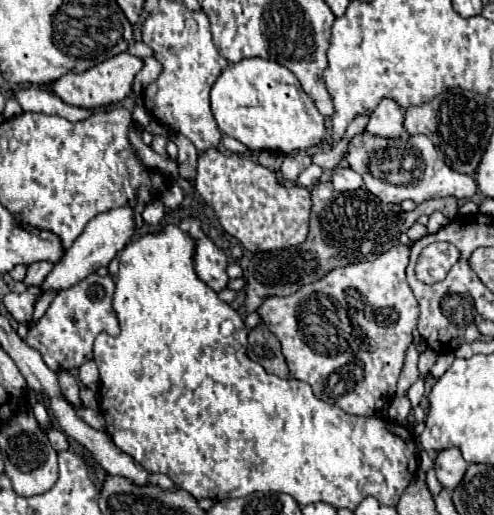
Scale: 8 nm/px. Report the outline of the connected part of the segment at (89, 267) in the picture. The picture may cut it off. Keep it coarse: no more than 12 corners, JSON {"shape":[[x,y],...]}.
{"shape":[[134,201],[94,217],[40,285],[60,291],[134,237]]}

